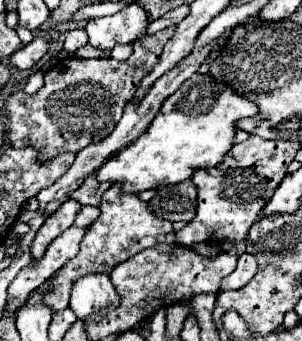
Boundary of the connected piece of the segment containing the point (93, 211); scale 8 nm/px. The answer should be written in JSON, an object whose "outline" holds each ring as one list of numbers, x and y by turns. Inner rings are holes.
{"outline":[[81,206,75,224,87,228,87,226,91,226,97,220,97,216,99,216,99,208,95,208,95,206]]}

